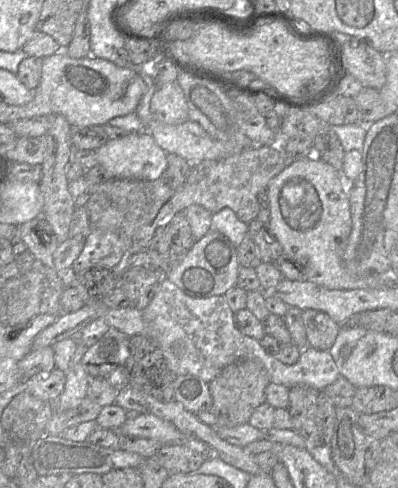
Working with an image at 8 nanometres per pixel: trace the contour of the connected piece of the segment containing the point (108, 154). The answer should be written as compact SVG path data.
M148 131L131 132L120 139L108 140L96 152L98 164L113 178L153 181L160 179L168 167L167 153L155 142Z

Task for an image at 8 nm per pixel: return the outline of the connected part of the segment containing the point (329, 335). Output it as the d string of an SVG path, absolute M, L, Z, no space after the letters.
M314 309L303 310L302 319L308 346L329 351L335 343L340 325L326 313Z

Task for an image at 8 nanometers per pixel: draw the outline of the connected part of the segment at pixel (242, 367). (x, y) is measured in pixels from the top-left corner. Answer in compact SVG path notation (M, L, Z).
M240 360L224 367L209 383L212 396L210 411L217 418L217 427L234 427L248 423L254 410L265 402L265 389L269 383L268 372L260 360Z

